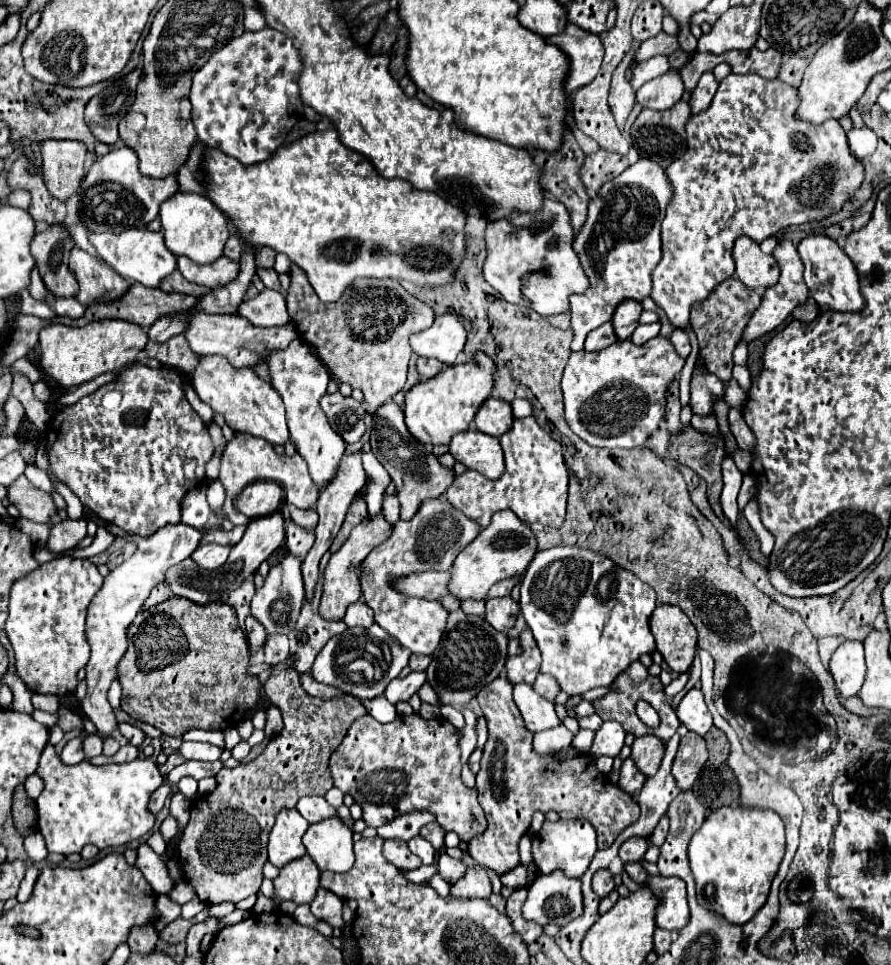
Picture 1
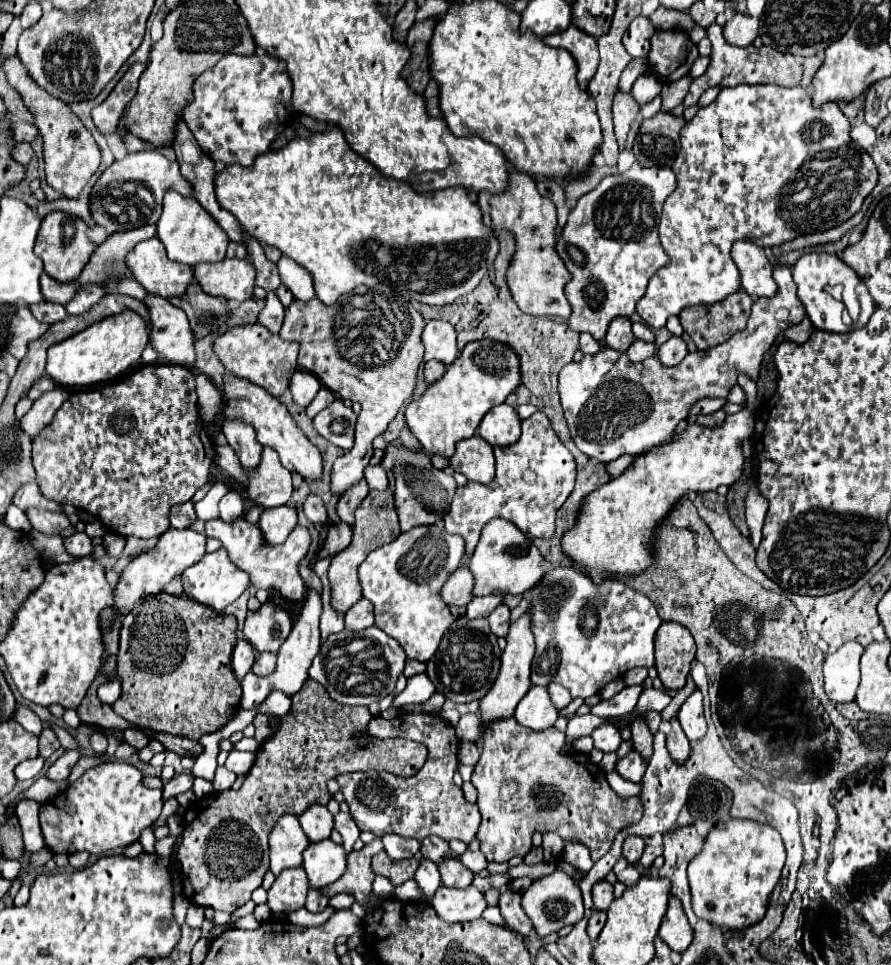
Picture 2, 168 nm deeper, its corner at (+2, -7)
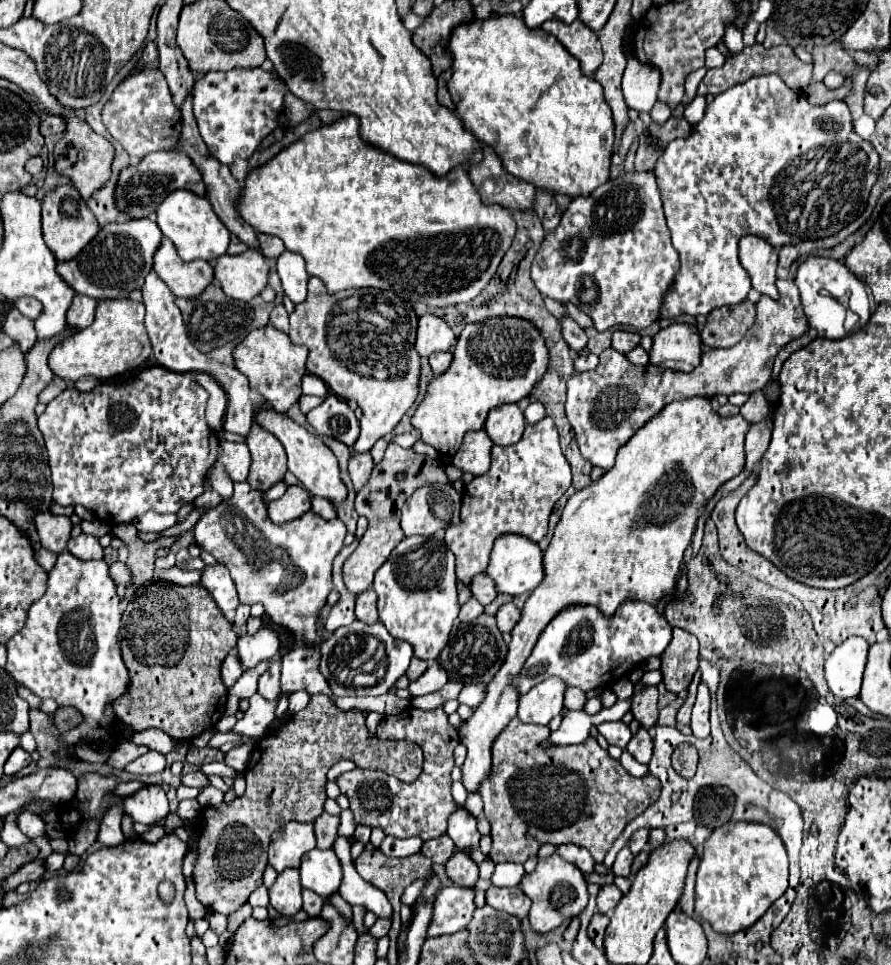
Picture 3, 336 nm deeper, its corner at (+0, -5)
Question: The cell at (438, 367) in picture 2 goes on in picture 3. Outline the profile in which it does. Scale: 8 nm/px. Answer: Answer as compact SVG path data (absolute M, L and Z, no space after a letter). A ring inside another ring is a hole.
M437 352L429 356L429 364L435 374L443 374L451 364L451 352Z

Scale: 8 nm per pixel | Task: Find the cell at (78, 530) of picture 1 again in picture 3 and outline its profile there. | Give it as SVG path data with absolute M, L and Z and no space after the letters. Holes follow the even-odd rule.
M89 534L69 538L67 552L77 556L79 560L101 560L103 558L103 548L101 548L99 540L95 536L89 536Z

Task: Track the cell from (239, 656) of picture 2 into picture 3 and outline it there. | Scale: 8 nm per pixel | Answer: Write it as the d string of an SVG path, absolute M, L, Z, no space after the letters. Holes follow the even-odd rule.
M231 652L231 654L225 658L223 666L221 666L223 684L225 684L227 688L231 688L231 686L239 680L239 676L241 676L241 674L243 674L243 670L241 670L241 662L237 662L237 654L235 654L235 652Z

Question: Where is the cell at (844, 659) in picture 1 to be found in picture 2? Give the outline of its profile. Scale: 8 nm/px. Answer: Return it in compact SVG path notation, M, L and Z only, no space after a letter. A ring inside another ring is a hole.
M847 642L837 652L827 654L823 664L825 692L833 702L853 702L859 686L859 658L863 646Z

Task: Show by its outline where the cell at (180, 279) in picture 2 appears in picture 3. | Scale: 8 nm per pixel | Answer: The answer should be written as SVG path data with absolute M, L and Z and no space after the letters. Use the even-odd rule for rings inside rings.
M163 238L163 242L159 244L153 256L153 270L161 280L165 280L165 284L177 298L197 298L205 290L205 286L213 282L211 262L183 262L169 238Z

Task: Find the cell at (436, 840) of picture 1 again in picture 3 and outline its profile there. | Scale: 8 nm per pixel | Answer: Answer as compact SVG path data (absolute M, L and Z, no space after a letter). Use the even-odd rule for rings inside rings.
M447 834L423 842L423 848L421 848L421 854L431 858L435 864L445 864L453 852L455 852L455 844Z

